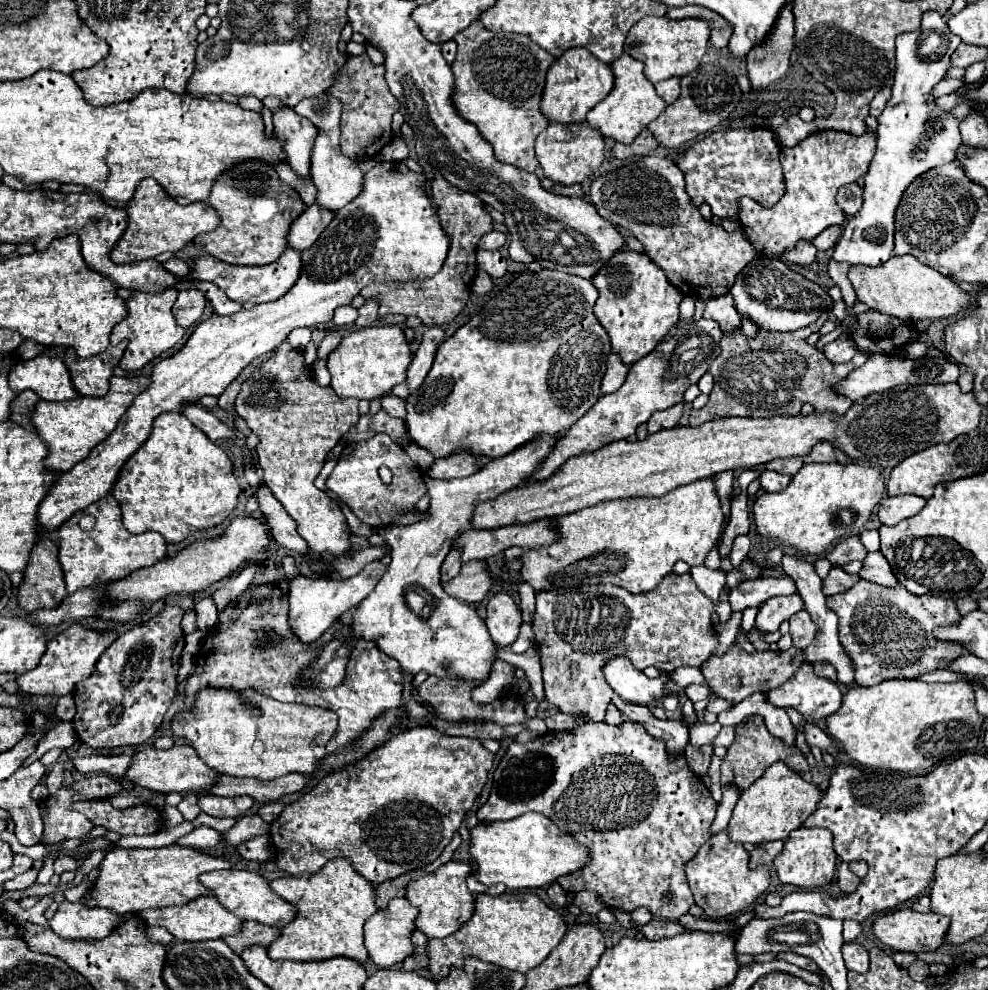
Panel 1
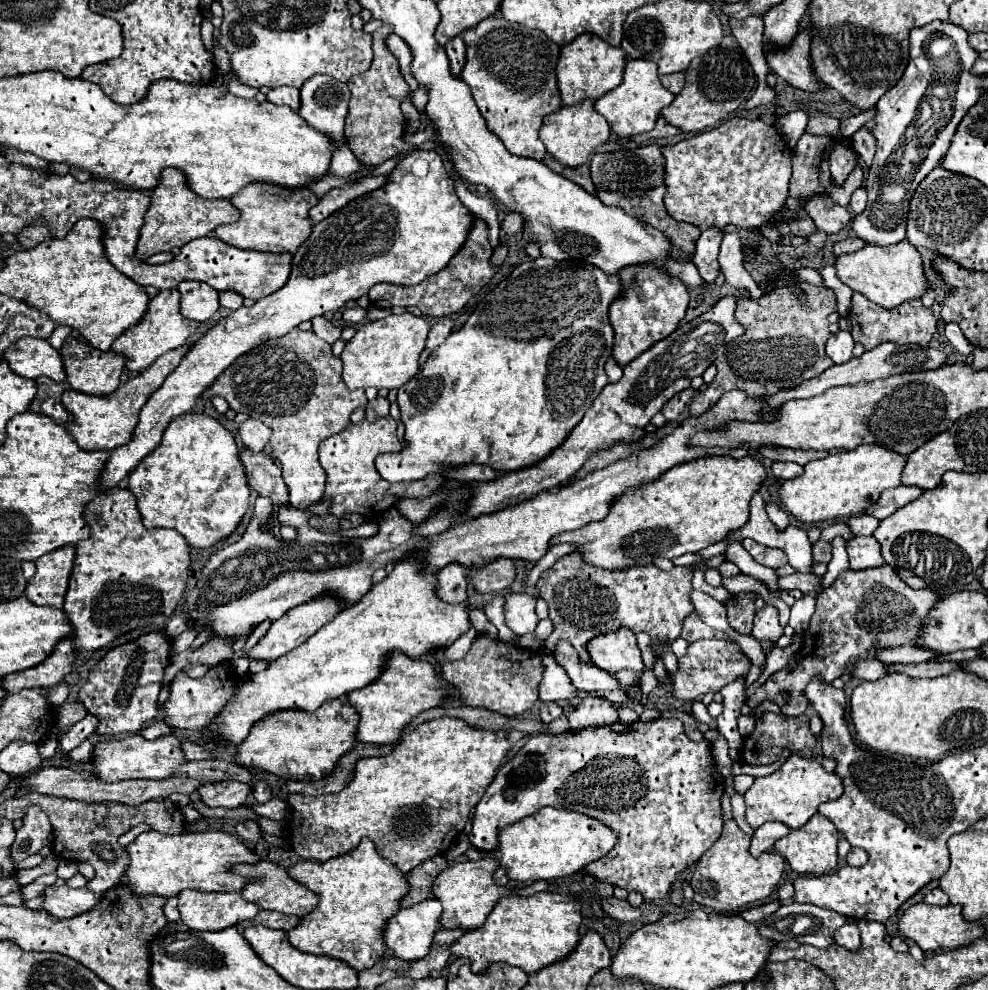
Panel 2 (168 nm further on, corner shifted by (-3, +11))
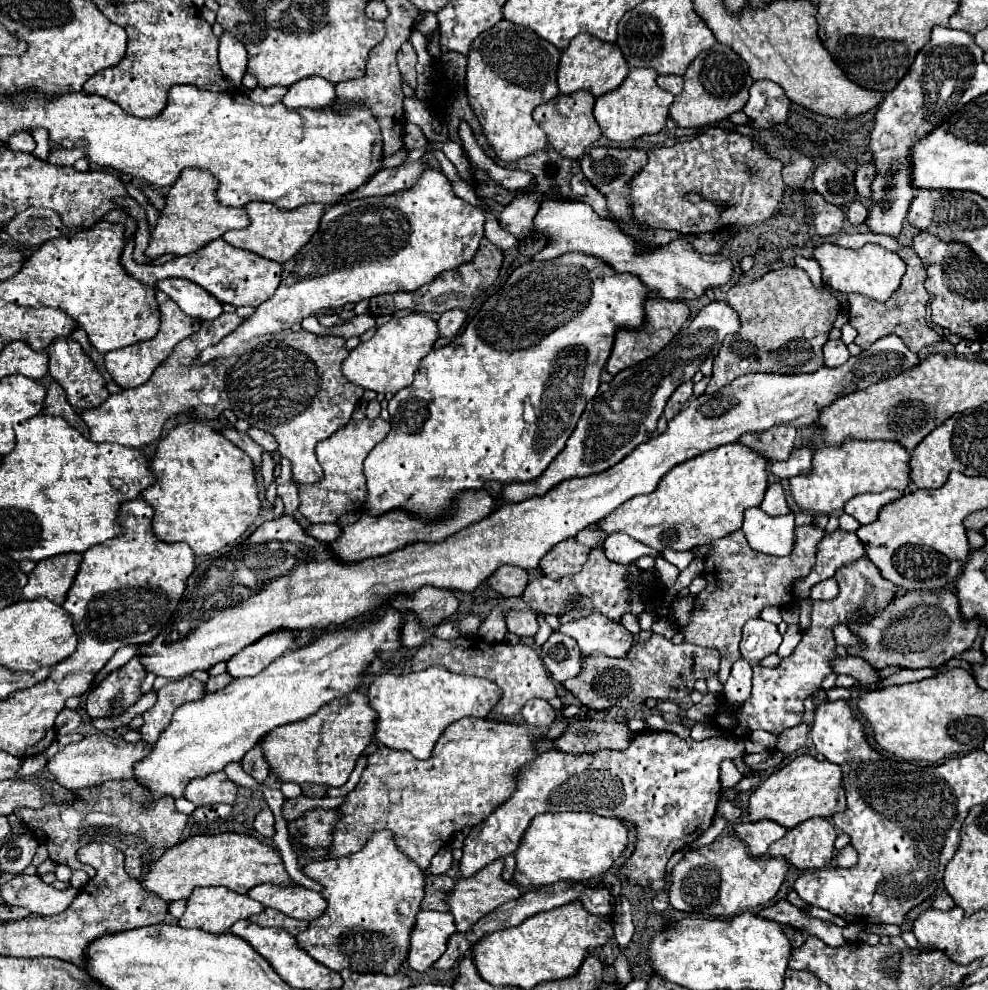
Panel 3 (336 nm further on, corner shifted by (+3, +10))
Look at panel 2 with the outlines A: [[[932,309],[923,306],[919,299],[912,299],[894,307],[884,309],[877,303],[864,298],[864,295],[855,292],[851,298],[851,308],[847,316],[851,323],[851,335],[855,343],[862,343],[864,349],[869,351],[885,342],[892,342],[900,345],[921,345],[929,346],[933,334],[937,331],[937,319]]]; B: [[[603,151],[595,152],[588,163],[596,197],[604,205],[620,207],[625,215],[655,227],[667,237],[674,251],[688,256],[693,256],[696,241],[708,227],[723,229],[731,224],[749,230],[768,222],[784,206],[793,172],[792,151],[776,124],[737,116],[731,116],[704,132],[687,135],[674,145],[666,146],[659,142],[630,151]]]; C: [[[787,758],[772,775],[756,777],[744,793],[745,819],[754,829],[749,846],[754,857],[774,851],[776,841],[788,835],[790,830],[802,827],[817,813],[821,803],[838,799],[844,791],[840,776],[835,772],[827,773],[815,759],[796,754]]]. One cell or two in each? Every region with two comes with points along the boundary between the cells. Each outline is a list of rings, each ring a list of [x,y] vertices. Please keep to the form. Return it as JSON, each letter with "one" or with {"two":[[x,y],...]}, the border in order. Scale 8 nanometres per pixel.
{"A":"one","B":{"two":[[662,144],[660,150],[665,162],[665,210],[678,220],[695,224],[701,231]]},"C":{"two":[[791,829],[782,822],[770,820],[763,822],[754,830]]}}

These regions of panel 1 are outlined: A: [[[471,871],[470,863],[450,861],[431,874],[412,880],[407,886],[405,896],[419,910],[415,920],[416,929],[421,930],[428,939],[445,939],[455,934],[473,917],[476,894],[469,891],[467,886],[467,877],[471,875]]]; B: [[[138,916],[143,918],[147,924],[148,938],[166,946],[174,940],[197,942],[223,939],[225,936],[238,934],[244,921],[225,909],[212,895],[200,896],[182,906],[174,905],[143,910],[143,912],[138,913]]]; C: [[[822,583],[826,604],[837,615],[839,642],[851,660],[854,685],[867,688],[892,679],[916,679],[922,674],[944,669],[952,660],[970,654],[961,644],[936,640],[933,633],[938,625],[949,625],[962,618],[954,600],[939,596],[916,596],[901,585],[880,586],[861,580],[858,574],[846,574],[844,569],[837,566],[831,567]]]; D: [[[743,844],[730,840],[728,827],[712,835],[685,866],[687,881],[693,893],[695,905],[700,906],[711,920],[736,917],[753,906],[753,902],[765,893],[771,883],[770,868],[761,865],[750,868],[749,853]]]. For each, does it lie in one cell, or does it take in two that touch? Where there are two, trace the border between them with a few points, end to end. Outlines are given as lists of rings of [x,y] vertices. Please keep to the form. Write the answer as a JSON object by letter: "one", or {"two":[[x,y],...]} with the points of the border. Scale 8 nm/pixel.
{"A":"one","B":{"two":[[148,927],[150,925],[162,925],[175,939]]},"C":{"two":[[859,578],[848,588],[826,597]]},"D":"one"}

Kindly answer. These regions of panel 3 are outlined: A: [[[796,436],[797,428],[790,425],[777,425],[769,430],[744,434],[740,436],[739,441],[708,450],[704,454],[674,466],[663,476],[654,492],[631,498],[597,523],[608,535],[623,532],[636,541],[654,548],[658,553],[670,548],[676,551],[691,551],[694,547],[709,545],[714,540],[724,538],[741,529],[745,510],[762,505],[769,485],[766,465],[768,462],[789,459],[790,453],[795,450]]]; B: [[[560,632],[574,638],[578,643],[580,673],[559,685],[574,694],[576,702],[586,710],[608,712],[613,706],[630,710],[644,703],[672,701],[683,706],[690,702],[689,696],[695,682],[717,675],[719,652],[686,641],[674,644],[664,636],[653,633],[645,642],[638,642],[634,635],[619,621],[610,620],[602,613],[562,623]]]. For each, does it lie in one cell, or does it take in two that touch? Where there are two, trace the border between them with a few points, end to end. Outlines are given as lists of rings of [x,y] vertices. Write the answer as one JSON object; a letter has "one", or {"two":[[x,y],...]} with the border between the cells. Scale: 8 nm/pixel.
{"A":{"two":[[738,441],[761,453],[769,461]]},"B":{"two":[[635,640],[623,656],[612,657],[600,652],[581,655]]}}

